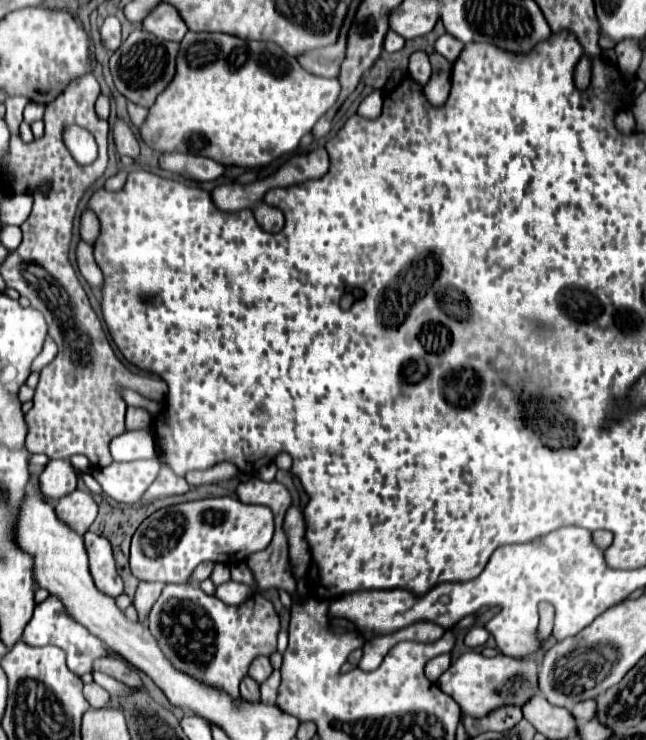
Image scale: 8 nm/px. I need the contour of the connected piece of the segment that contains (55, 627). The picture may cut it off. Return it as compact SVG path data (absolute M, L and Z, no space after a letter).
M49 596L47 600L43 600L41 604L35 606L35 614L29 620L29 624L25 626L23 642L29 646L57 646L57 648L61 648L67 654L67 668L71 672L75 672L77 676L91 672L91 662L95 658L101 658L107 654L105 644L95 634L91 634L87 628L83 628L83 624L73 620L57 596Z

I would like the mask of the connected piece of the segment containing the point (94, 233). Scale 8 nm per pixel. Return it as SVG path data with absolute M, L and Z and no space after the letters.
M85 210L85 214L81 216L81 238L87 244L95 244L95 240L99 238L99 232L101 232L99 218L95 216L95 212Z

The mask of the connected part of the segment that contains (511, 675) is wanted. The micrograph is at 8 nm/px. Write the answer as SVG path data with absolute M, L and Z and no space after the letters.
M479 652L461 654L439 678L439 688L449 694L469 716L485 716L503 704L525 704L537 692L537 664L531 660L517 660L505 654L487 658Z

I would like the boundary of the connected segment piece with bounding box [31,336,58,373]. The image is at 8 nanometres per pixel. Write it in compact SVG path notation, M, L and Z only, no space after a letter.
M47 336L45 344L48 348L44 348L43 346L41 353L39 356L37 356L31 365L31 373L41 371L42 368L49 364L57 355L58 348L51 337Z

